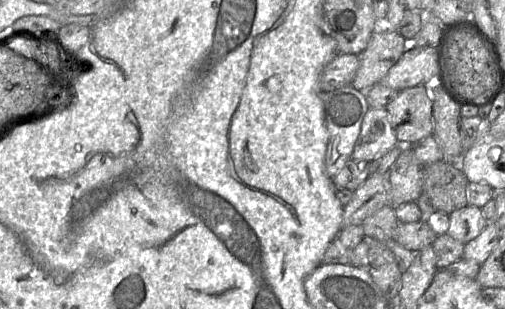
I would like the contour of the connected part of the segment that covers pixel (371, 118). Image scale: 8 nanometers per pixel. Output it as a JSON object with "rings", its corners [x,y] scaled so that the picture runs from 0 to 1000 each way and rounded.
{"rings":[[[731,350],[719,382],[695,515],[711,528],[733,528],[786,469],[788,453],[764,353]]]}

